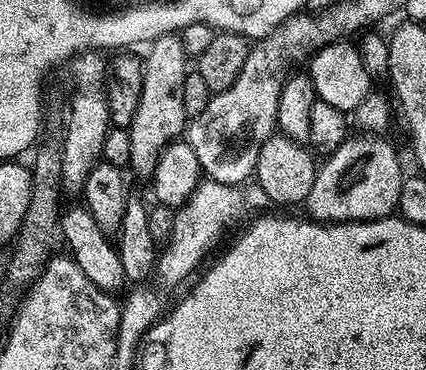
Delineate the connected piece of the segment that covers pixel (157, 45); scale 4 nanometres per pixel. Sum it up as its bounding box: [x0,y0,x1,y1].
[127,34,187,177]

